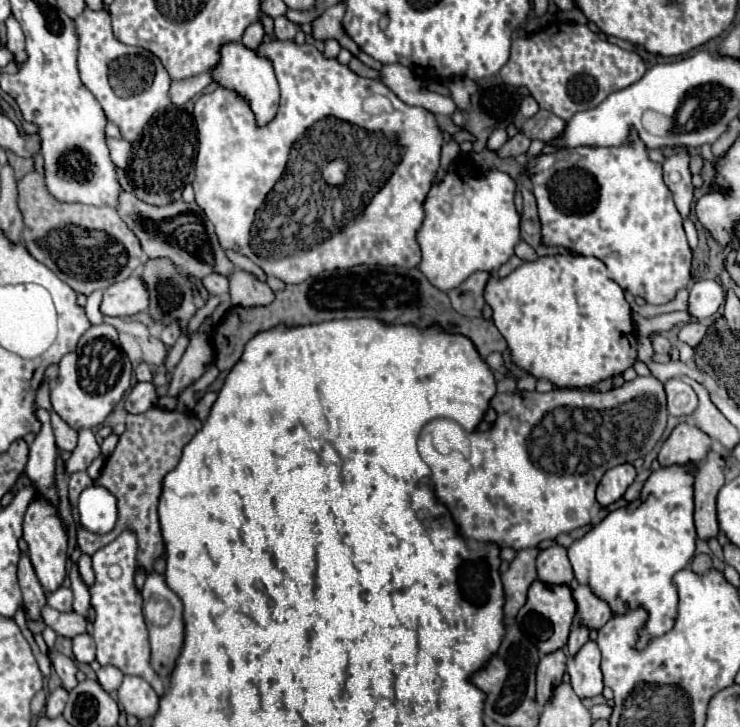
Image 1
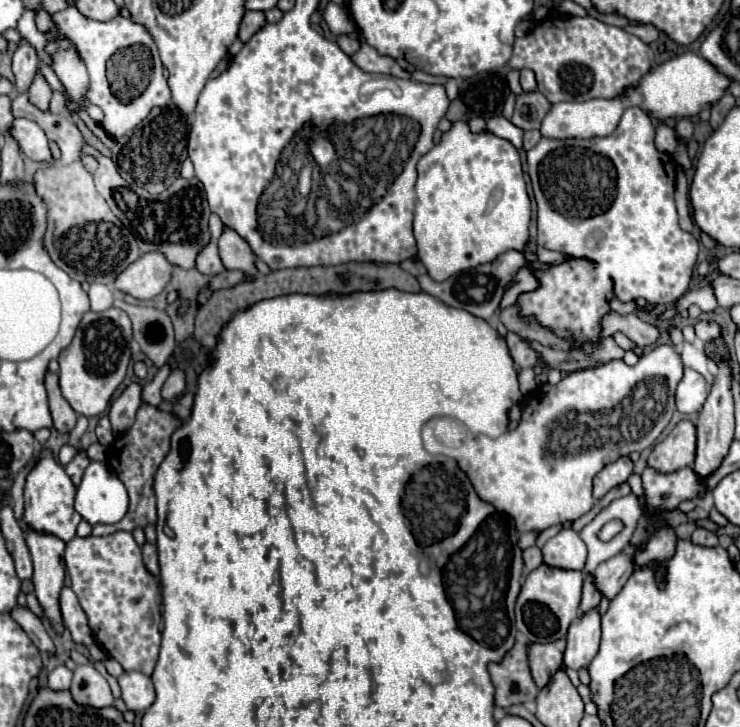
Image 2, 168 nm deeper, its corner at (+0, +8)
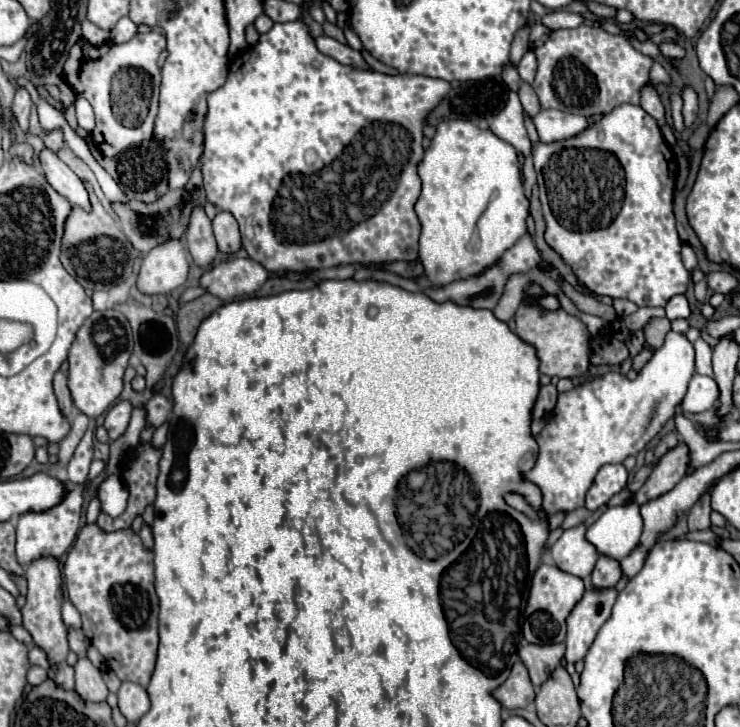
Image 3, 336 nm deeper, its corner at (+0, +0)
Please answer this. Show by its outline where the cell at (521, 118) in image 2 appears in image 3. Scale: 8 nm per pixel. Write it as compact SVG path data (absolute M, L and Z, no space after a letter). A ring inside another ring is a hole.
M520 81L518 95L520 95L520 101L522 101L524 111L526 111L530 117L534 117L534 115L540 111L540 101L538 101L538 97L536 97L536 93L534 93L532 85L528 85L528 83Z

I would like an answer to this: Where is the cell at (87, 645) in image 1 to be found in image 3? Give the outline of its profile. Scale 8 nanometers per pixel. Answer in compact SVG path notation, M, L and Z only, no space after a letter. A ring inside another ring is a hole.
M64 601L64 605L62 605L62 619L68 627L80 627L80 613L78 613L78 609L74 609L74 605L70 601Z

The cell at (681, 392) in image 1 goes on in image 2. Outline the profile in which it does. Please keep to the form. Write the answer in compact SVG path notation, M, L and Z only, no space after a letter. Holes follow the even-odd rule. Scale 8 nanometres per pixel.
M684 369L684 377L676 389L676 409L680 413L698 413L708 397L706 381L700 373Z

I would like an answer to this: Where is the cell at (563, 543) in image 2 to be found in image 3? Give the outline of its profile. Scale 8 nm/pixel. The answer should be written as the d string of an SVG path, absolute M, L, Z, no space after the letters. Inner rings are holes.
M602 505L600 509L596 509L594 513L590 513L580 525L566 529L562 533L562 537L550 547L552 559L556 563L556 567L560 567L562 571L576 575L580 579L588 577L600 557L600 553L594 549L594 545L590 545L586 541L586 529L606 511L606 507Z

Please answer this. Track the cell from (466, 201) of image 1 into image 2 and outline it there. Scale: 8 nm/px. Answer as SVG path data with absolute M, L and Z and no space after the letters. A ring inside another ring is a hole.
M456 121L452 123L452 129L442 135L442 141L418 161L414 237L418 241L418 259L434 281L446 281L446 277L452 277L458 271L490 263L494 257L506 253L506 249L524 251L528 241L528 223L530 199L518 151L494 133L470 133L466 123Z

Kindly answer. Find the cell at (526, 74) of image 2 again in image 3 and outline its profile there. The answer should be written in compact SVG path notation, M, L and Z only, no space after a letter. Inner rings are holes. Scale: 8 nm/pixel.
M528 51L524 57L522 57L522 61L518 63L518 75L520 75L520 79L522 81L526 81L526 83L532 83L534 81L534 75L536 75L536 57L534 57L534 53L532 51Z

